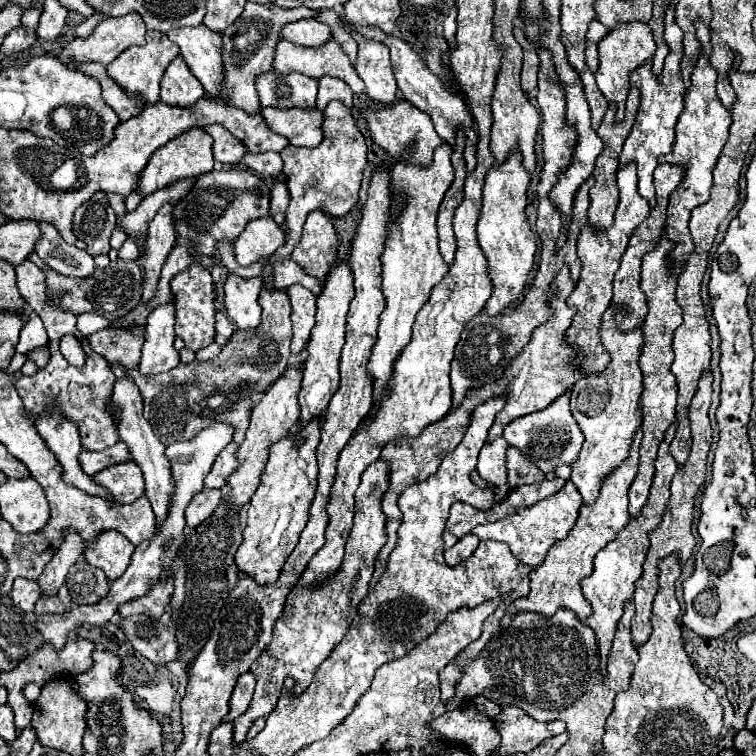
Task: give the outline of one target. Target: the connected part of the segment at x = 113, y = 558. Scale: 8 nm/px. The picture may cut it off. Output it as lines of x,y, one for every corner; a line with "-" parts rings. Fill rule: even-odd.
105,530
97,532
97,536
85,546
83,556
89,564
101,568
109,580
115,580
129,566
129,556
133,550
135,546
129,544
125,536
115,530

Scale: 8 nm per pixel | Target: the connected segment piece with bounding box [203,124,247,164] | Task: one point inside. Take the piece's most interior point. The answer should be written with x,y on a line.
226,148

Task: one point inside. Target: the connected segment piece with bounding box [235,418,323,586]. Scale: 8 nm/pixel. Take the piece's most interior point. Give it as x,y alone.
278,511

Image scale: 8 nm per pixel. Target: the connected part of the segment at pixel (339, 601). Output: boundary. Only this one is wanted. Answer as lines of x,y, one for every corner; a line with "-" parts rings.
379,460
371,464
365,470
365,476
361,478
361,484
355,492
355,518
347,538
341,572
337,572
337,576
333,576
329,584
317,588
317,592
309,594
309,592
301,592
299,588
293,588
289,592
285,600
285,608
273,628
273,642
251,666
251,672
257,678
257,686
247,712
233,720
233,746
245,740
245,734
253,720
261,716
269,716
273,712
279,696
283,694
285,678
295,680
291,688
291,696
299,696
311,682
317,666
331,654
335,644
341,642
341,638
345,636
353,616
357,614
357,606
369,588
377,552
385,544
385,516
381,512
381,498
387,492
387,484
389,484
387,470
389,468

